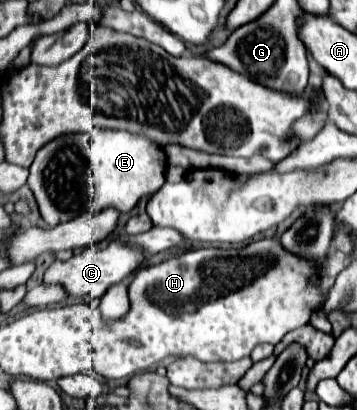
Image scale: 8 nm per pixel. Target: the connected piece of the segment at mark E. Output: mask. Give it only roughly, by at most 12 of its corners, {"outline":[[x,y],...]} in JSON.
{"outline":[[94,129],[36,153],[28,187],[56,227],[134,209],[164,183],[146,137]]}

